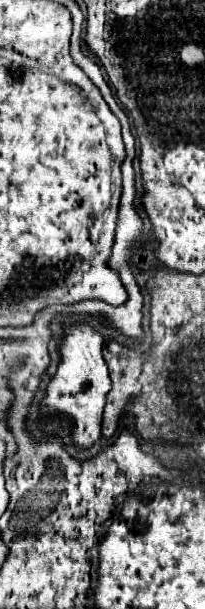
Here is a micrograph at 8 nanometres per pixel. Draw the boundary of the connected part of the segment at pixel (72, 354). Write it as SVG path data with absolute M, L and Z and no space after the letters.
M75 325L73 329L67 329L67 335L61 343L61 365L57 367L57 373L47 387L47 395L43 397L43 405L39 409L41 415L63 413L71 417L75 421L73 439L81 447L89 447L101 437L105 395L111 389L109 371L101 351L103 351L103 337L89 325Z

